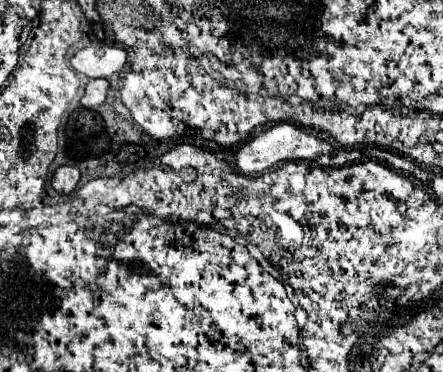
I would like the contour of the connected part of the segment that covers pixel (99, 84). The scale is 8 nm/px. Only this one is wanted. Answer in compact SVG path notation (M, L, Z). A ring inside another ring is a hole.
M106 78L90 80L88 86L86 86L86 94L82 96L82 106L84 108L100 106L106 100L106 96L108 96L108 88L110 88L110 82Z

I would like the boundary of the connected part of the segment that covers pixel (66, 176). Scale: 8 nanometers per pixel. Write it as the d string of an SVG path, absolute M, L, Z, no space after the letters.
M60 166L56 172L54 172L54 178L52 178L52 188L60 194L70 194L76 184L80 180L80 172L76 166Z

